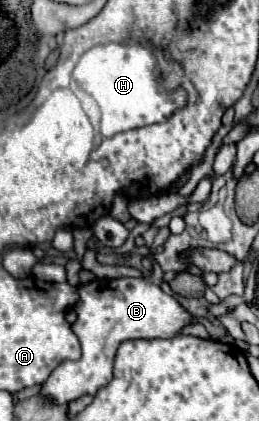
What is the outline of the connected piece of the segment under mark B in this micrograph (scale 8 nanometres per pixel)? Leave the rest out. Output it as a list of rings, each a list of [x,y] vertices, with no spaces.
[[[154,255],[151,261],[154,268],[149,277],[111,279],[111,281],[95,279],[79,287],[79,303],[75,305],[77,321],[73,323],[71,329],[79,337],[81,359],[63,361],[43,383],[39,391],[43,393],[43,397],[51,397],[51,401],[67,405],[83,395],[95,395],[113,377],[113,357],[121,341],[173,337],[181,331],[183,325],[195,321],[195,317],[191,317],[171,295],[161,291],[163,271]]]

